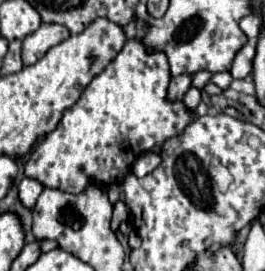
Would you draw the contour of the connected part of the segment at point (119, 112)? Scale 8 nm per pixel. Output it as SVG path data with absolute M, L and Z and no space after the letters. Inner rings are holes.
M140 37L128 39L122 51L110 61L110 65L84 89L76 105L64 111L58 127L44 135L36 149L30 153L24 165L26 177L40 181L44 187L62 189L66 193L86 191L90 183L100 187L120 185L132 173L132 165L138 155L148 151L160 155L164 141L168 141L172 135L180 135L180 131L184 131L184 127L188 127L188 123L194 119L194 111L190 111L184 101L168 99L170 79L172 75L168 71L168 59L162 51L148 51Z

